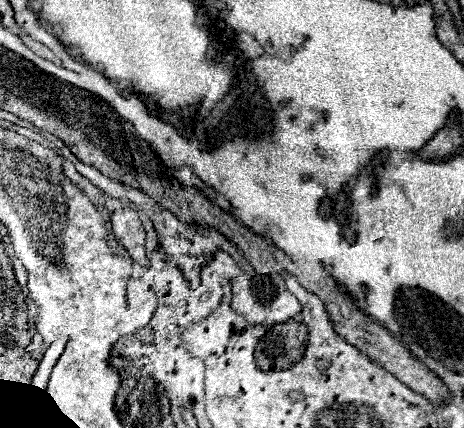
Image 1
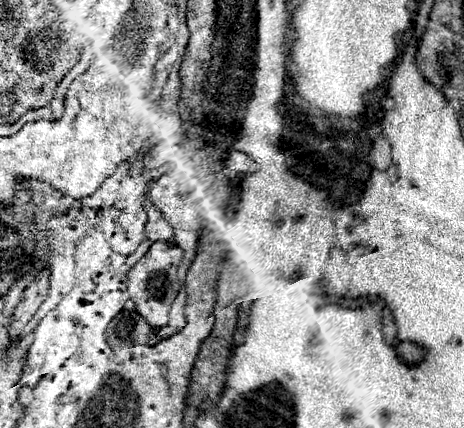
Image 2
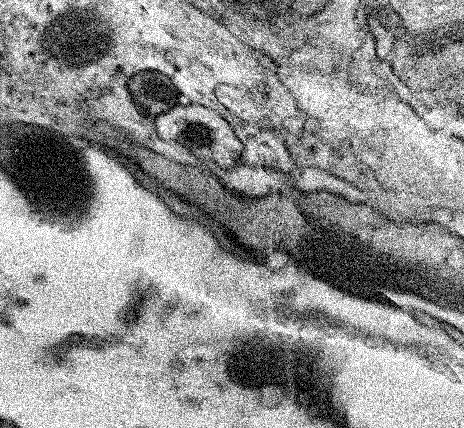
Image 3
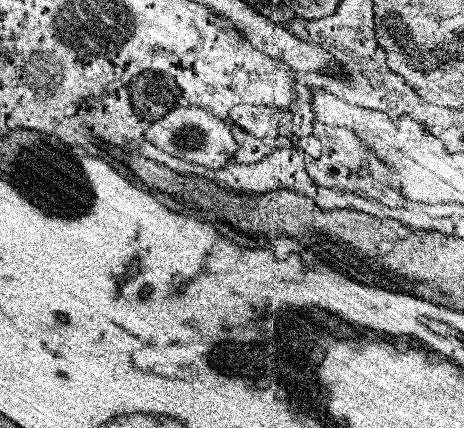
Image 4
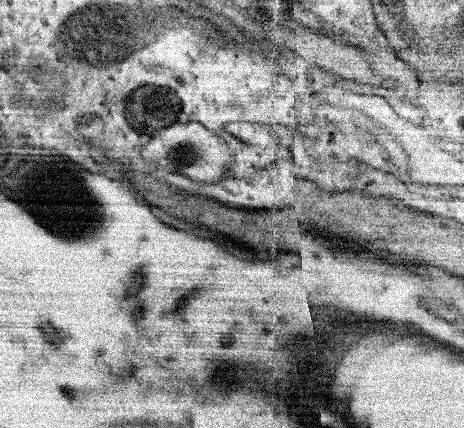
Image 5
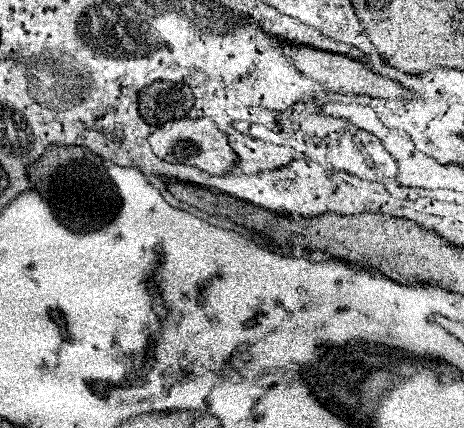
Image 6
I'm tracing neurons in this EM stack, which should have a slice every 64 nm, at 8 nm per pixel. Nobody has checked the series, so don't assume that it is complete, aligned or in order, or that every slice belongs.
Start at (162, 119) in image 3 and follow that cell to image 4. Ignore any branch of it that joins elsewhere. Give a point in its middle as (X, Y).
(193, 134)

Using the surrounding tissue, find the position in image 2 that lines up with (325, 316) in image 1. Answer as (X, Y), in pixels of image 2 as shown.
(201, 339)

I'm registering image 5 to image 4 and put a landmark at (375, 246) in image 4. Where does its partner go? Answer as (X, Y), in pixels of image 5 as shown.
(375, 231)

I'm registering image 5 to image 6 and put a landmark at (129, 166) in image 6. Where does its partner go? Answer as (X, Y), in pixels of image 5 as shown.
(117, 179)

